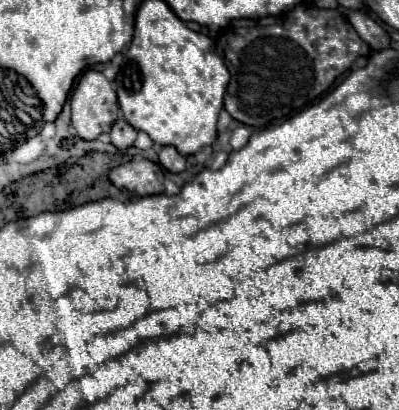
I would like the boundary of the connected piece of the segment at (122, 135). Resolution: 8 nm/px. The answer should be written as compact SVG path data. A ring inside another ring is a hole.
M117 120L111 128L111 144L119 150L127 150L129 146L133 146L137 140L137 130L125 122L125 120Z

